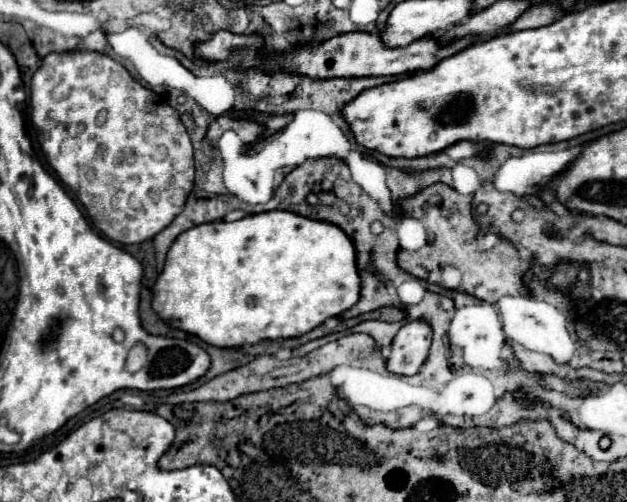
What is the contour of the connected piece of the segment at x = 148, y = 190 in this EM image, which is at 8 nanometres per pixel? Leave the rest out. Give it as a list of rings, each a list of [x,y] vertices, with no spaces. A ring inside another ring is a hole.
[[[79,51],[79,53],[49,53],[41,67],[35,71],[33,81],[31,81],[31,121],[37,129],[37,139],[41,145],[41,151],[45,153],[49,165],[55,169],[55,173],[59,175],[59,179],[77,195],[77,199],[85,205],[93,225],[97,229],[101,229],[107,237],[111,237],[117,243],[123,245],[131,245],[131,243],[141,243],[151,239],[153,235],[157,235],[159,231],[163,231],[181,211],[183,205],[187,201],[187,195],[193,187],[193,177],[195,177],[195,167],[193,167],[193,147],[191,147],[191,139],[179,119],[179,113],[167,105],[165,99],[161,99],[157,93],[153,93],[151,89],[145,89],[137,79],[131,77],[131,73],[117,63],[115,59],[111,59],[109,55],[103,53],[95,53],[95,51]],[[101,109],[107,109],[107,121],[103,125],[95,123],[95,117]]]

